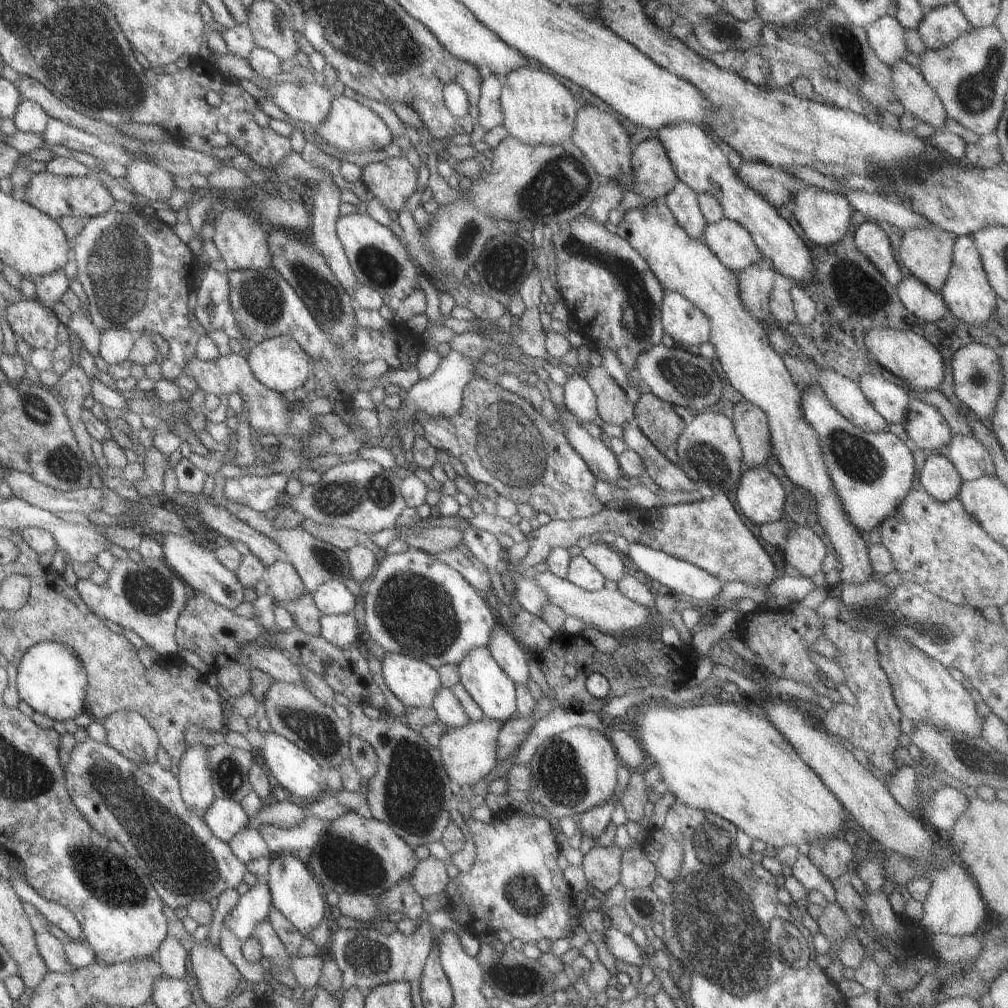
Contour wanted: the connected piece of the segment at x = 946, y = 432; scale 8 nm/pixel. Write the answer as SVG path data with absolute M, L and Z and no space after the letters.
M918 399L908 404L908 412L902 422L909 440L916 447L936 450L948 445L954 435L938 409Z

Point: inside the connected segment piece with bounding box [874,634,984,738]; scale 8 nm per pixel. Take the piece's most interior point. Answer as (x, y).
(924, 690)

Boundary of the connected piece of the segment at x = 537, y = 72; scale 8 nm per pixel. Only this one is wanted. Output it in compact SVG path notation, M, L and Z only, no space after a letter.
M522 66L512 70L501 90L502 128L522 144L562 144L576 126L576 115L582 103L571 90L544 68Z

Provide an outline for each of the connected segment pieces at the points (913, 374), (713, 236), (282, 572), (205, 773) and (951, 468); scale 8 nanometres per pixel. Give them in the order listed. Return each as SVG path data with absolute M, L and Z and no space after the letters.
M872 330L866 336L869 358L880 368L894 374L900 386L910 390L938 390L944 380L944 358L935 346L920 334L908 330Z
M726 217L706 224L702 240L726 268L737 273L756 264L763 256L748 230Z
M283 556L278 561L274 561L274 564L271 564L265 570L264 579L268 586L267 594L272 594L277 604L290 602L290 600L300 598L300 596L307 592L306 588L304 588L304 584L302 584L300 576L298 576L298 572L294 570L294 566L283 558Z
M202 744L186 748L184 756L179 762L177 778L180 796L186 804L186 808L190 808L190 812L194 812L200 818L203 818L206 810L210 808L215 799L212 770L210 770L208 760L206 760L208 748L210 746L202 746Z
M944 455L928 457L918 470L918 480L922 490L938 502L958 498L958 492L964 484L954 464Z

